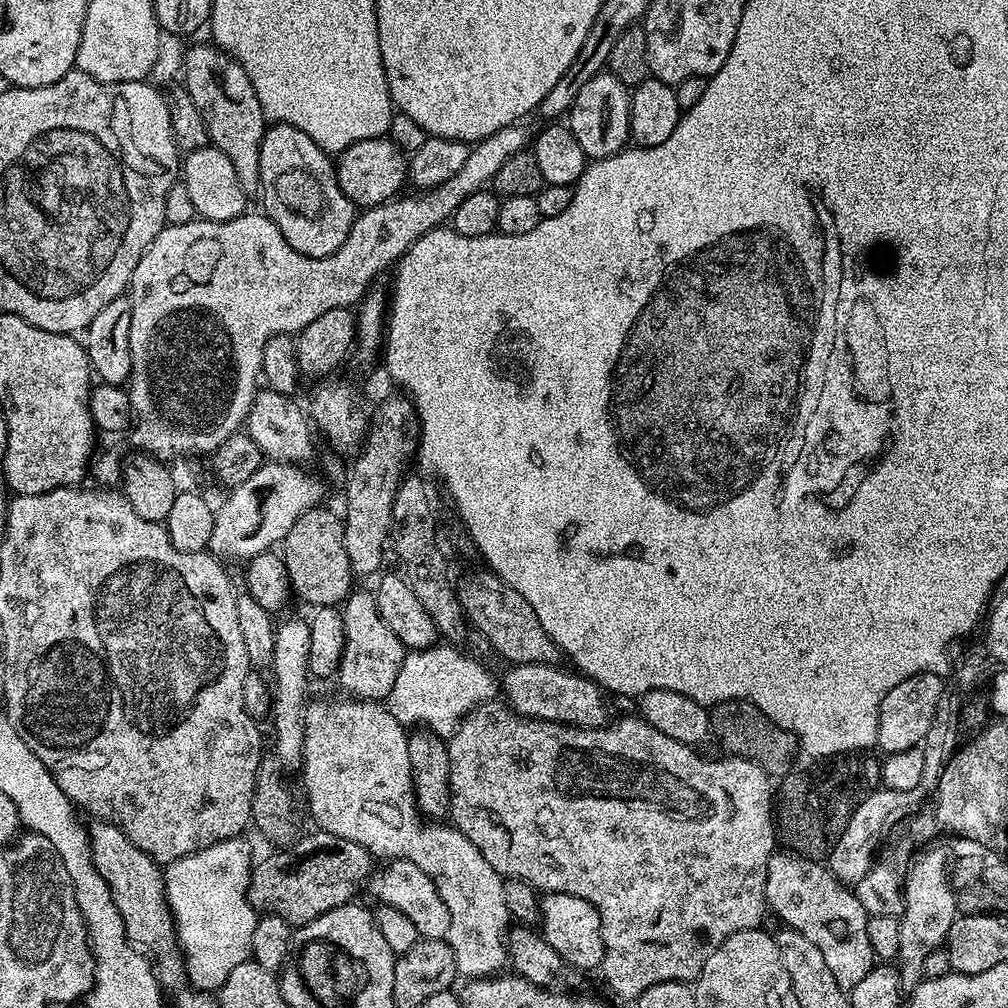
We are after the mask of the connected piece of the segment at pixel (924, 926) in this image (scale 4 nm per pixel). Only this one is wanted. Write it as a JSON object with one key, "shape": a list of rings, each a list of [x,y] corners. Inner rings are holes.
{"shape":[[[932,850],[921,851],[913,859],[904,879],[904,909],[898,918],[898,954],[894,961],[896,973],[900,975],[900,987],[904,990],[915,988],[924,979],[922,965],[926,963],[926,954],[945,947],[950,926],[958,915],[958,892],[950,883],[950,860],[948,864],[942,853],[928,851]]]}

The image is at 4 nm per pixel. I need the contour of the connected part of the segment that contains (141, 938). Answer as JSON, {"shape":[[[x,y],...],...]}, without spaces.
{"shape":[[[93,819],[91,823],[87,825],[87,830],[92,864],[108,883],[112,901],[116,903],[118,914],[122,914],[128,939],[150,953],[156,979],[165,989],[176,988],[180,983],[183,985],[186,980],[186,960],[176,938],[176,923],[172,920],[172,911],[164,893],[161,865],[138,850],[138,846],[134,846],[134,842],[130,842],[130,838],[118,830],[118,826],[98,819]]]}

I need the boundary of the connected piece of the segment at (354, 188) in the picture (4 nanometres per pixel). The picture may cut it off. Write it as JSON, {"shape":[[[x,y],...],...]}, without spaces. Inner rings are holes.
{"shape":[[[366,138],[339,153],[335,161],[336,177],[346,198],[350,198],[357,209],[373,208],[401,195],[400,187],[409,183],[408,162],[409,157],[390,138]]]}

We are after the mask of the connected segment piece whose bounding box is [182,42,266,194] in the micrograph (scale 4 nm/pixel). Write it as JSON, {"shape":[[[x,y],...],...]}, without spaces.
{"shape":[[[207,43],[196,44],[185,54],[182,87],[194,98],[194,106],[198,106],[202,122],[206,122],[211,147],[222,150],[222,154],[234,162],[234,174],[238,174],[244,193],[259,193],[260,147],[266,131],[264,111],[244,67],[215,43]]]}

